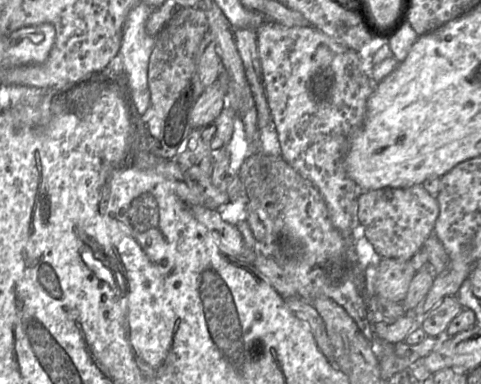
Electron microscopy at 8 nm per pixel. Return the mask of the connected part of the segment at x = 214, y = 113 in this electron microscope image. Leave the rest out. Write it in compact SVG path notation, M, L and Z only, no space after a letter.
M225 75L206 87L190 112L189 120L192 129L204 127L215 120L224 107L226 91L227 76Z

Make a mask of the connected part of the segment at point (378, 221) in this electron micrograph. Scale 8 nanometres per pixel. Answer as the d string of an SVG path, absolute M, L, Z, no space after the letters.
M422 184L361 191L358 196L358 220L364 226L366 238L381 258L410 261L426 239L434 234L438 215L436 197L429 194Z

